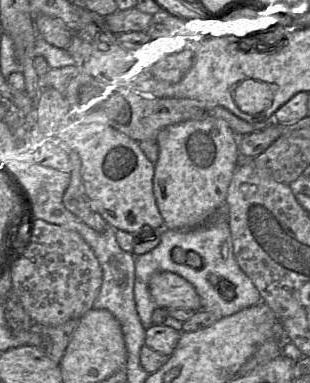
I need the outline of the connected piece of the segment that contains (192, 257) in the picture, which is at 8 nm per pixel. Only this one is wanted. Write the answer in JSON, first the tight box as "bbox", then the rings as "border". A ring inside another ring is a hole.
{"bbox":[134,201,262,329],"border":[[[225,201],[225,213],[222,214],[222,216],[220,218],[216,217],[216,214],[212,216],[213,217],[213,223],[205,223],[199,227],[193,228],[193,229],[181,229],[181,230],[168,230],[168,229],[163,229],[162,231],[162,235],[161,235],[161,240],[160,243],[158,244],[158,246],[156,248],[154,248],[152,251],[140,255],[140,256],[134,256],[135,259],[135,282],[134,282],[134,299],[135,299],[135,304],[136,304],[136,310],[138,313],[138,316],[140,318],[140,321],[142,323],[142,325],[144,326],[145,329],[147,329],[149,326],[152,325],[152,313],[153,311],[158,307],[155,303],[155,301],[153,300],[150,292],[149,292],[149,281],[152,277],[153,274],[157,273],[157,272],[171,272],[171,273],[175,273],[177,275],[179,275],[180,277],[184,278],[185,280],[187,280],[189,283],[191,283],[194,288],[196,289],[197,294],[200,297],[201,300],[201,310],[203,311],[209,311],[209,312],[213,312],[216,315],[220,315],[222,317],[226,317],[226,316],[230,316],[233,315],[245,308],[251,307],[251,306],[255,306],[257,304],[259,304],[260,302],[262,302],[262,297],[260,295],[259,290],[257,289],[257,287],[255,286],[255,284],[253,283],[253,281],[243,272],[243,270],[240,268],[239,264],[237,263],[237,260],[234,256],[234,250],[233,250],[233,244],[232,244],[232,239],[231,239],[231,232],[230,232],[230,227],[229,227],[229,222],[228,222],[228,218],[227,218],[227,214],[226,214],[226,201]],[[210,275],[216,275],[217,277],[219,277],[222,281],[227,281],[229,283],[232,284],[235,295],[234,298],[232,300],[226,300],[222,294],[219,292],[219,289],[217,286],[214,286],[209,280],[208,277]]]}

